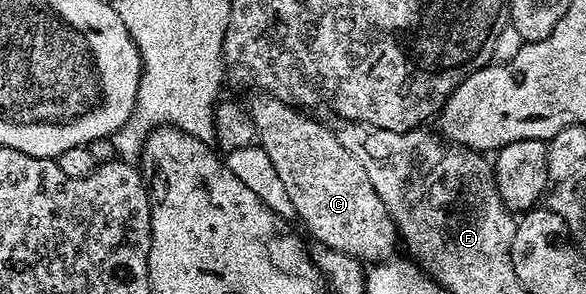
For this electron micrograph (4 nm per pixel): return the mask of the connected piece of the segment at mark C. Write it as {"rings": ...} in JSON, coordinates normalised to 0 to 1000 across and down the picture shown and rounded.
{"rings":[[[435,316],[423,344],[425,395],[435,422],[439,486],[457,524],[462,554],[480,609],[493,677],[498,684],[503,738],[512,741],[532,816],[560,837],[567,850],[590,861],[628,895],[654,895],[671,881],[669,857],[679,844],[676,762],[659,707],[659,687],[645,670],[645,653],[626,602],[625,578],[613,561],[611,537],[599,524],[584,483],[577,483],[572,446],[539,415],[503,371],[498,357],[468,337],[451,316]]]}

